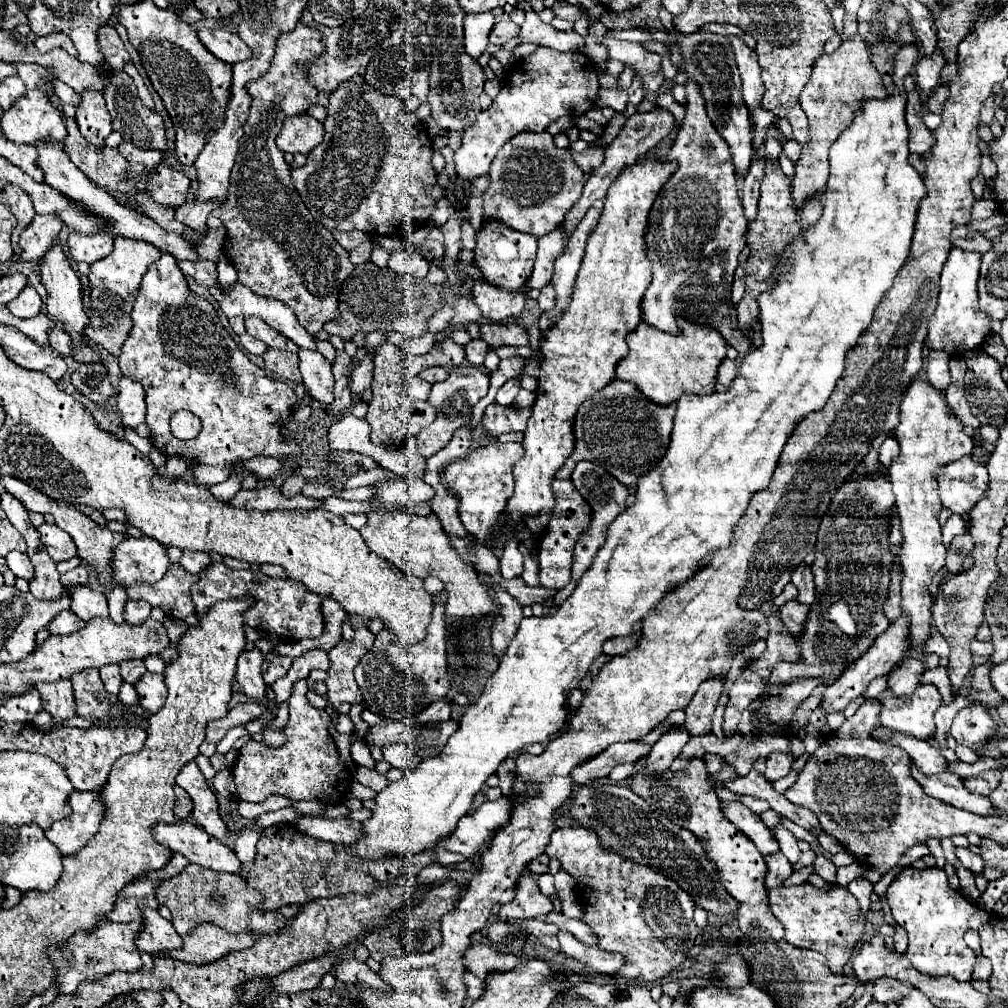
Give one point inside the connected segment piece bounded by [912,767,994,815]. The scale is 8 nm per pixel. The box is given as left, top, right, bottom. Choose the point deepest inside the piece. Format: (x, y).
(950, 788)

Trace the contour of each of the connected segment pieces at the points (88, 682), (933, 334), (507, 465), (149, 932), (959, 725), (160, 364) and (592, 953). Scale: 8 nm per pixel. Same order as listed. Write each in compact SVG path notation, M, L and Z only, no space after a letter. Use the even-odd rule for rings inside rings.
M86 669L70 677L76 697L76 715L92 721L94 725L104 725L106 721L118 717L126 721L126 727L148 729L148 719L128 713L122 709L122 701L116 695L108 695L104 683L100 681L98 669Z
M952 247L948 261L944 263L940 277L940 297L938 307L928 323L926 347L944 351L948 355L960 355L966 351L976 351L992 331L992 319L984 317L978 307L978 271L980 271L980 253L968 253L958 247Z
M492 439L486 447L478 447L470 451L468 457L450 463L444 469L444 481L460 499L460 519L464 527L476 535L478 539L486 539L492 529L498 529L500 515L504 513L506 499L514 493L514 479L512 479L512 467L516 461L524 457L522 443L500 443L498 439Z
M142 907L144 927L138 935L138 949L150 955L158 955L164 949L180 949L182 937L176 933L170 921L166 921L158 911Z
M970 703L968 707L964 707L958 713L958 717L952 721L950 735L956 739L958 745L972 747L974 751L978 751L976 745L980 747L982 741L986 741L986 739L990 739L994 735L1004 739L998 733L998 727L996 727L992 715L978 703Z
M162 251L160 259L158 259L154 265L150 265L147 273L143 277L138 299L136 299L136 303L134 303L134 309L132 309L130 317L132 317L132 329L130 329L130 333L128 333L128 339L126 339L124 345L122 345L120 369L122 369L122 375L124 375L124 377L142 383L142 387L144 387L144 391L146 391L146 405L148 405L146 425L148 425L148 429L150 429L152 445L154 445L158 451L162 451L166 457L184 457L184 459L196 461L198 465L220 465L220 467L224 467L224 465L238 465L238 463L244 463L244 461L254 459L256 455L264 455L264 457L298 457L298 455L302 455L300 443L298 443L296 439L288 439L288 437L284 437L284 435L280 433L282 421L288 419L288 417L292 415L292 411L294 411L294 407L296 407L296 401L298 401L294 389L292 389L286 381L278 381L278 379L268 377L268 375L264 373L264 369L256 367L256 365L238 349L238 345L234 343L234 339L230 337L230 333L222 327L216 309L214 309L204 297L192 295L192 291L188 289L186 277L184 277L184 275L180 273L180 269L178 269L178 261L176 261L170 253ZM180 409L186 409L186 411L194 413L194 415L202 421L200 433L198 433L194 439L190 439L190 441L176 439L176 437L172 435L172 431L170 431L170 417L172 417L172 413L176 413L176 411L180 411Z
M560 929L558 931L558 941L560 941L562 953L570 955L572 959L582 963L584 967L590 967L594 973L614 977L614 973L624 967L624 957L620 957L618 953L608 953L608 951L602 951L598 947L588 947L584 943L580 943L568 931Z

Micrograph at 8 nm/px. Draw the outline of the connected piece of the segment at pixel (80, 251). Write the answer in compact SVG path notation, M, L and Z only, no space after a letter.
M70 233L68 237L68 249L74 261L98 261L112 253L114 237L110 235L96 235L96 237L84 237L80 233Z

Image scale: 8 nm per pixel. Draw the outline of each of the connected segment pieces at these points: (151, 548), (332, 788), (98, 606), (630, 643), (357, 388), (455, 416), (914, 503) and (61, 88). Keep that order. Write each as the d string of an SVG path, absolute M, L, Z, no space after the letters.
M128 537L126 541L120 541L114 549L112 579L118 585L156 583L164 577L168 563L170 561L166 553L156 539Z
M306 679L294 683L292 695L288 699L290 721L282 729L286 743L280 747L270 747L264 741L248 741L232 767L238 797L242 801L262 803L268 795L280 793L292 799L316 799L322 803L340 803L348 795L352 775L344 773L344 765L338 757L334 739L328 733L330 715L324 709L314 709L308 699Z
M78 585L72 589L70 609L84 621L90 621L94 617L102 617L102 619L108 617L108 601L104 593L84 587L84 585Z
M641 622L636 624L634 627L634 633L628 637L612 637L612 639L608 639L604 645L602 645L602 651L606 653L606 655L624 655L624 653L628 653L628 651L632 651L636 645L638 645L638 641L634 639L636 633L641 629Z
M370 352L369 354L354 367L352 375L350 375L350 389L352 393L360 395L366 387L370 387L373 379L373 359L375 357L375 352Z
M460 365L460 369L452 371L448 375L448 379L440 381L440 383L434 383L432 385L432 391L428 395L428 403L438 411L436 415L436 421L422 429L420 435L414 439L414 447L420 455L424 453L438 453L442 447L446 447L454 435L454 431L462 425L466 425L470 421L470 411L472 407L488 393L488 375L484 375L478 367L472 367L472 365Z
M912 381L908 391L904 393L904 401L900 405L900 425L894 431L900 443L900 455L892 461L888 469L888 479L892 481L896 495L896 511L900 517L904 543L900 545L900 595L902 595L902 615L910 619L908 633L908 649L904 659L888 673L888 689L894 695L912 695L920 685L920 677L924 673L924 645L930 641L932 629L932 597L930 583L934 575L944 567L948 549L942 543L938 513L942 509L938 497L936 477L950 461L962 459L970 455L974 441L962 431L962 421L950 417L948 405L944 397L926 381Z
M58 81L58 83L56 83L56 91L58 91L58 97L62 99L62 103L70 103L70 105L74 105L74 107L80 107L82 97L80 97L72 87L68 87L68 85L64 85L62 81Z

